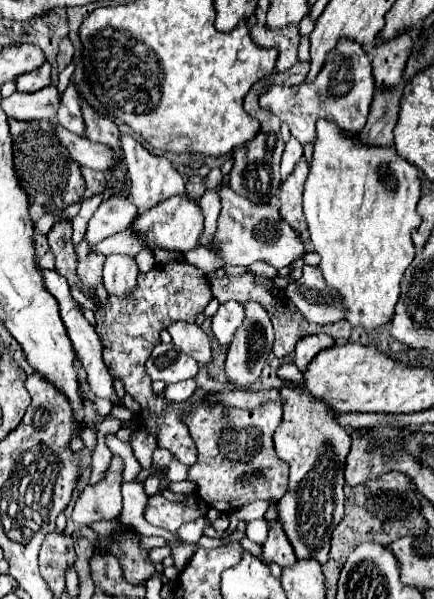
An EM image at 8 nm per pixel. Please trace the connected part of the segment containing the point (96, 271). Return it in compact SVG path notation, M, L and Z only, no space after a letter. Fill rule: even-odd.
M84 238L76 246L78 254L78 278L84 280L84 286L90 286L90 290L96 290L96 286L102 282L102 266L104 266L104 256L98 252L92 252L88 240Z

